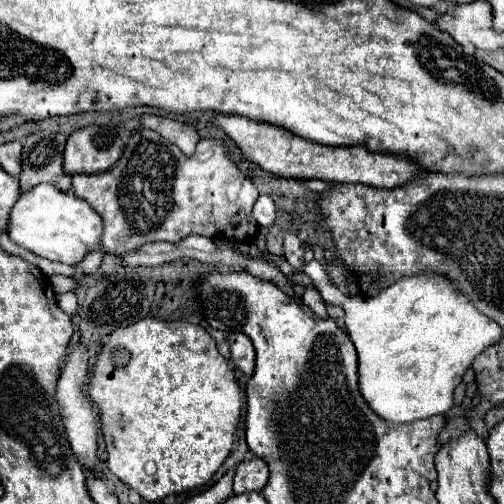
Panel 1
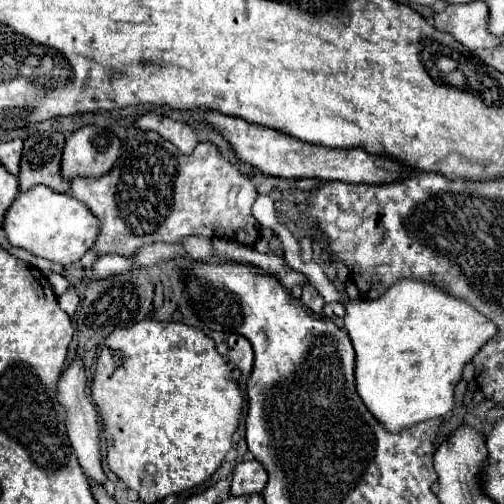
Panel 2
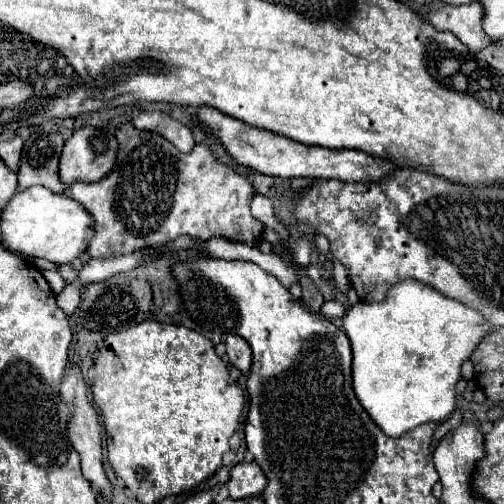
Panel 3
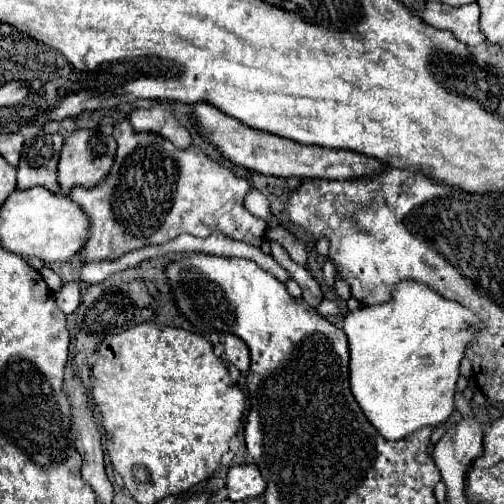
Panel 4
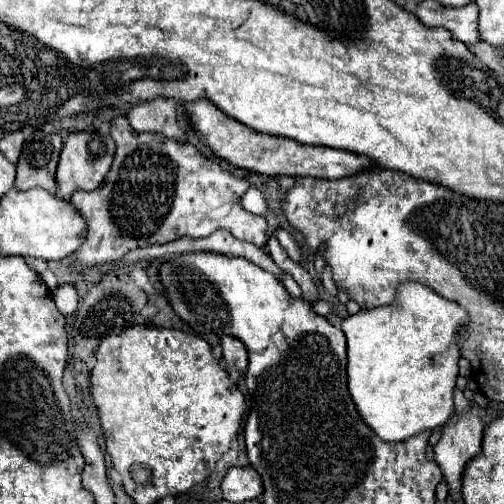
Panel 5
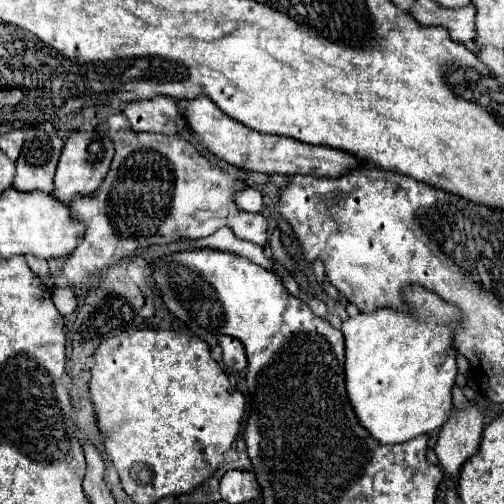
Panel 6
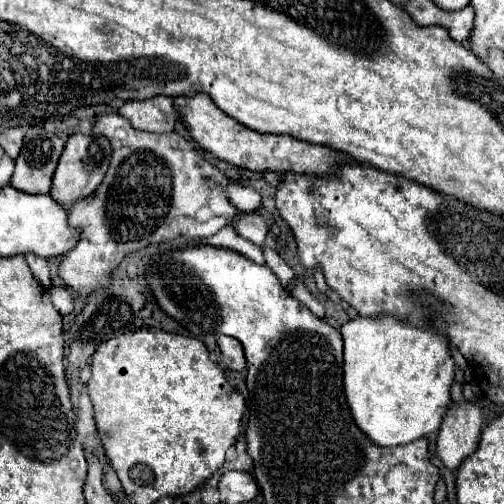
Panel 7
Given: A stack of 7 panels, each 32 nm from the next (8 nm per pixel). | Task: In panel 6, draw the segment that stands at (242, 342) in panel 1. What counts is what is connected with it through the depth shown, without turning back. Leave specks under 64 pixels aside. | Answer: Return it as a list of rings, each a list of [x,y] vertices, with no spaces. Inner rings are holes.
[[[220,336],[220,346],[222,346],[222,360],[228,368],[234,370],[244,370],[248,360],[246,360],[246,352],[244,352],[244,344],[232,336]]]

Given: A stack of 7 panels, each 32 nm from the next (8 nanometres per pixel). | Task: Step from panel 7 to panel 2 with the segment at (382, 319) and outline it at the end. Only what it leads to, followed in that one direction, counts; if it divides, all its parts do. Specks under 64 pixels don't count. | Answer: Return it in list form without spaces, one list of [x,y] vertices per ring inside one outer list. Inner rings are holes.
[[[302,262],[300,272],[308,276],[310,284],[322,294],[326,302],[340,302],[346,308],[344,324],[348,336],[356,350],[356,388],[368,410],[390,430],[398,432],[400,428],[418,424],[422,420],[446,416],[454,408],[454,388],[462,380],[464,366],[480,352],[480,348],[490,342],[498,334],[498,326],[492,320],[486,320],[474,306],[466,300],[460,300],[448,294],[444,288],[436,286],[430,280],[422,278],[402,278],[392,284],[380,298],[376,300],[348,300],[330,282],[316,262]]]

